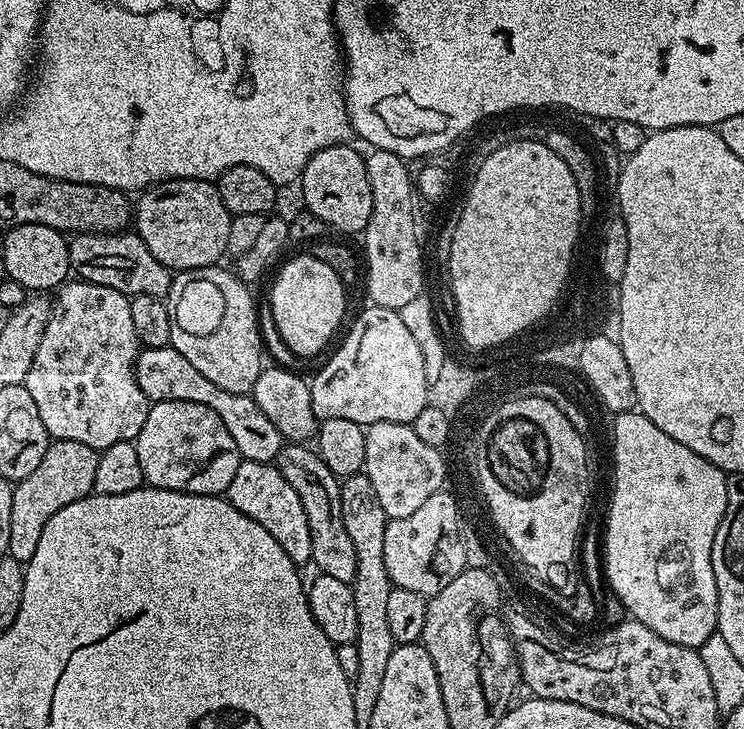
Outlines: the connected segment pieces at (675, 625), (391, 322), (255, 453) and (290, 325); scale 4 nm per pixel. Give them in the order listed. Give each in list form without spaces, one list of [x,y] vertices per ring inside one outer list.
[[[643,412],[619,413],[612,424],[612,460],[616,463],[616,481],[608,504],[608,529],[604,532],[602,563],[608,581],[622,598],[624,611],[642,626],[650,626],[658,638],[678,646],[699,649],[716,631],[718,586],[714,582],[712,547],[714,534],[726,514],[728,476],[706,458],[694,454],[690,446],[674,442],[662,434]]]
[[[367,306],[360,312],[360,317],[352,324],[352,329],[348,332],[348,337],[340,344],[340,349],[333,354],[328,360],[328,365],[317,374],[311,377],[310,387],[312,389],[312,405],[314,406],[314,414],[317,421],[326,418],[350,418],[350,422],[358,422],[365,426],[374,422],[398,422],[399,424],[411,424],[414,418],[418,418],[418,414],[422,414],[422,410],[428,402],[426,366],[423,362],[422,350],[418,348],[418,343],[414,342],[413,335],[406,330],[406,325],[402,322],[399,311],[394,308],[377,308],[375,306]]]
[[[141,347],[136,355],[136,377],[138,386],[142,386],[142,394],[150,402],[157,400],[177,400],[178,402],[198,402],[202,406],[210,406],[222,422],[226,422],[226,430],[230,430],[230,438],[238,446],[241,457],[254,462],[267,464],[275,461],[276,453],[282,447],[280,431],[262,414],[260,407],[248,394],[230,394],[222,390],[222,386],[214,386],[210,378],[205,378],[187,358],[182,358],[178,350],[172,347],[146,348]]]
[[[310,254],[296,256],[284,265],[272,284],[272,324],[280,340],[296,356],[316,356],[332,340],[344,320],[346,286],[318,258]]]

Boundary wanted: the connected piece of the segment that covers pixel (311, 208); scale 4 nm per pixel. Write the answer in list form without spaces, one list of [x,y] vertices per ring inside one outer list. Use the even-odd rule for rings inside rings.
[[[351,143],[335,144],[318,150],[318,154],[306,162],[298,181],[298,189],[304,195],[303,207],[329,229],[360,234],[370,222],[372,195],[370,178],[366,178],[364,156],[356,153],[352,147]]]

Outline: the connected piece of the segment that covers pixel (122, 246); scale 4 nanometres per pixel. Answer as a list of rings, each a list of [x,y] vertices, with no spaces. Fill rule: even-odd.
[[[135,231],[82,232],[68,240],[68,262],[77,277],[98,286],[110,286],[129,298],[138,294],[167,297],[172,290],[173,269],[162,266]]]

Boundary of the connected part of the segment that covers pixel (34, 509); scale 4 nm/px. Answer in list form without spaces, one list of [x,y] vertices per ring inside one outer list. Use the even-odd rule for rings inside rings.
[[[52,440],[46,450],[46,455],[42,458],[42,463],[38,465],[34,474],[30,474],[26,478],[15,481],[12,490],[12,505],[10,506],[10,542],[8,543],[8,555],[14,557],[19,564],[27,565],[30,558],[34,558],[34,550],[38,550],[38,538],[42,538],[42,530],[46,530],[46,522],[50,522],[50,518],[54,518],[54,514],[58,514],[58,510],[62,510],[66,506],[70,506],[74,502],[84,499],[85,496],[92,492],[94,486],[94,470],[98,470],[98,458],[100,452],[97,449],[84,445],[82,442],[70,442],[69,440]]]

